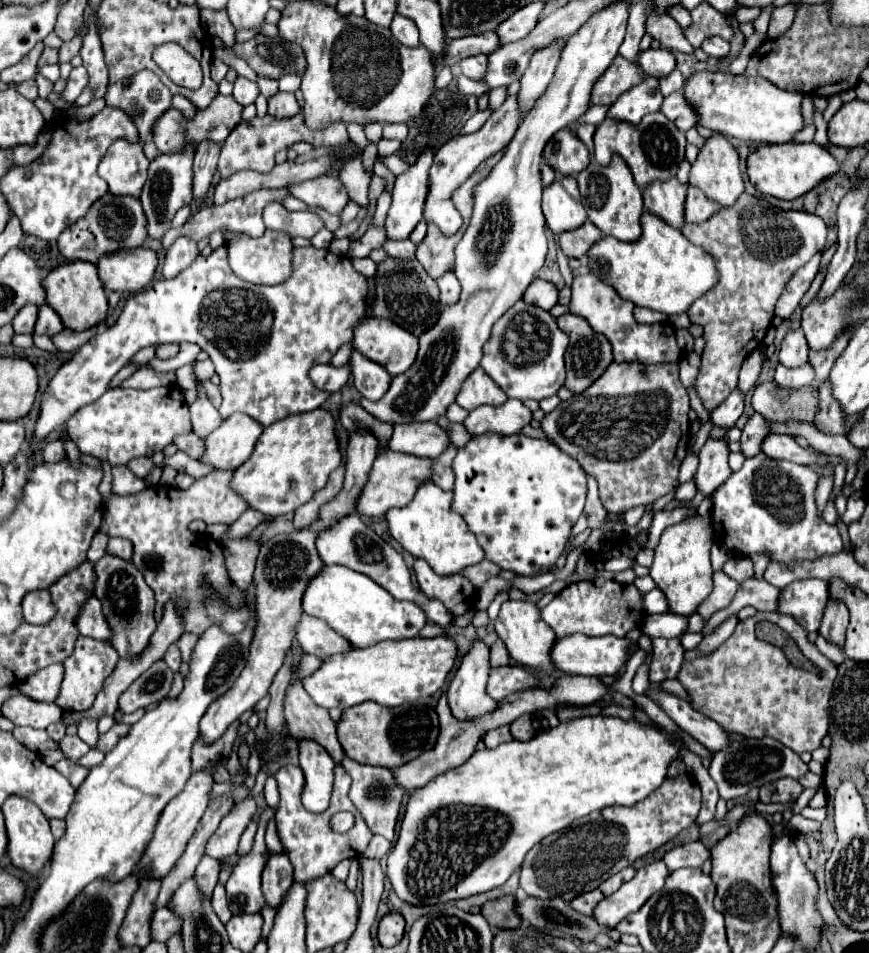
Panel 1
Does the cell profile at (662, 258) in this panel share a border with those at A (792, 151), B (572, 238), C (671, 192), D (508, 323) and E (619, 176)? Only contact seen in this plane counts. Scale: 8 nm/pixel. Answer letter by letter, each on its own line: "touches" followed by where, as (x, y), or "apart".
A: apart
B: touches (592, 245)
C: touches (662, 219)
D: apart
E: touches (628, 241)

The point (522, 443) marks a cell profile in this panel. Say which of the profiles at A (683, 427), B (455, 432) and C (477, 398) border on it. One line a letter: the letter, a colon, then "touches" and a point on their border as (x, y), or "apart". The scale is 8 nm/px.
A: touches (568, 454)
B: touches (467, 443)
C: apart

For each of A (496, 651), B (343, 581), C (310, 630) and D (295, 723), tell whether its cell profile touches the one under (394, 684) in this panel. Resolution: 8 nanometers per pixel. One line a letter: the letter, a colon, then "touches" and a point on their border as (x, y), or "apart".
A: apart
B: touches (385, 640)
C: touches (337, 654)
D: touches (312, 699)

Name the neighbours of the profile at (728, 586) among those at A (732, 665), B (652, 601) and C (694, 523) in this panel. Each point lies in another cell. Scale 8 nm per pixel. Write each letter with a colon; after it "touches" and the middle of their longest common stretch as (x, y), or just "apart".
A: apart
B: apart
C: touches (709, 592)

